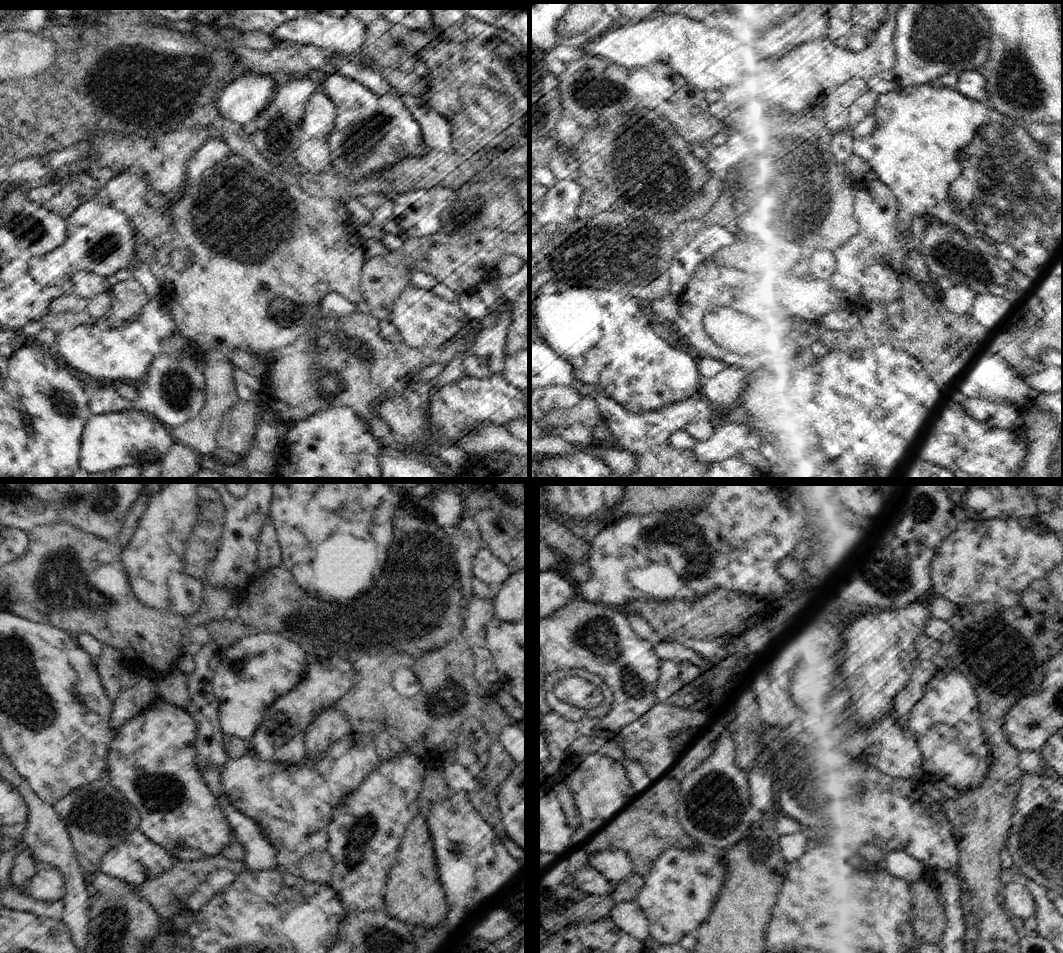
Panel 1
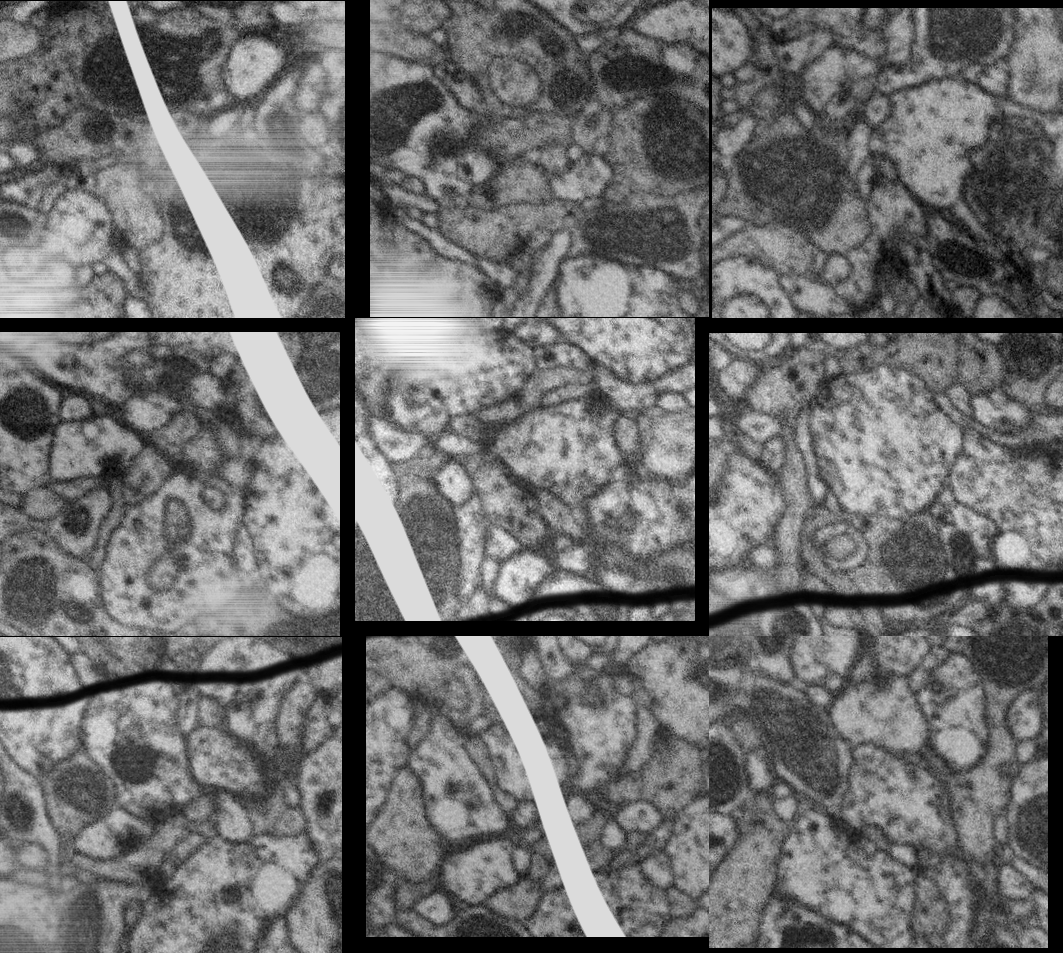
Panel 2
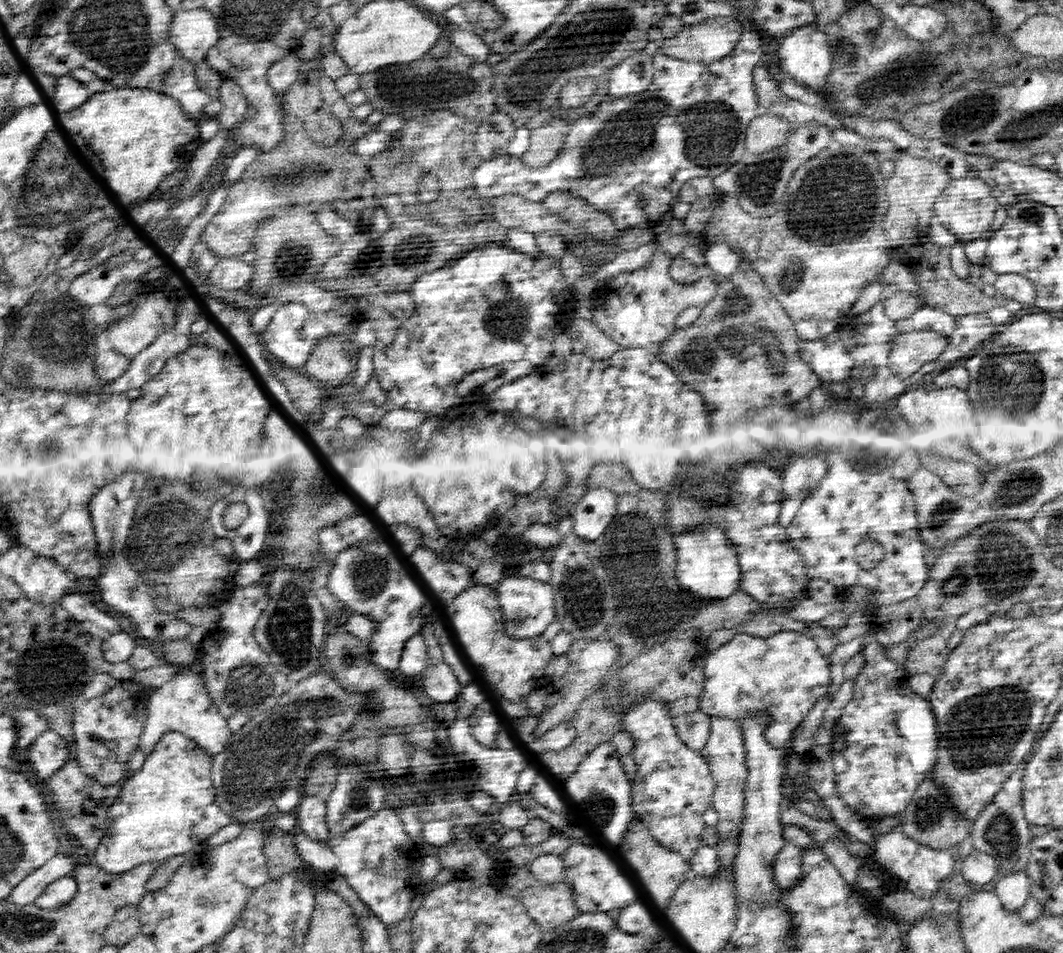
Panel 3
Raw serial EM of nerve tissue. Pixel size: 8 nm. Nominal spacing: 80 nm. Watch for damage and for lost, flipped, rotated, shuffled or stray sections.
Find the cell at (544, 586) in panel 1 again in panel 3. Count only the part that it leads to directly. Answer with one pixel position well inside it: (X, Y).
(526, 605)

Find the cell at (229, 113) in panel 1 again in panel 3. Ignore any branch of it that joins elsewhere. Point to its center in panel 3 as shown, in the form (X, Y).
(805, 55)

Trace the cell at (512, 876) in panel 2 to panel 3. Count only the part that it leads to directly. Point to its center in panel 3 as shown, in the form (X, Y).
(603, 878)

